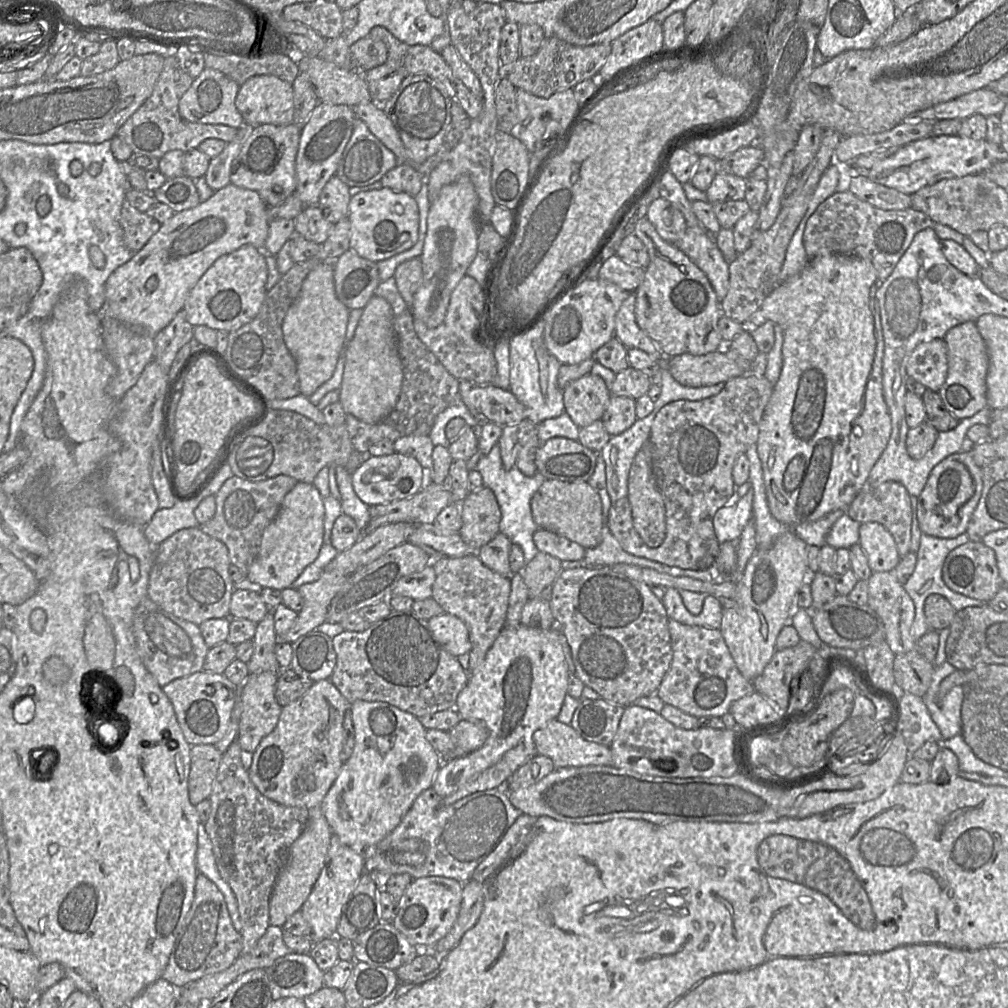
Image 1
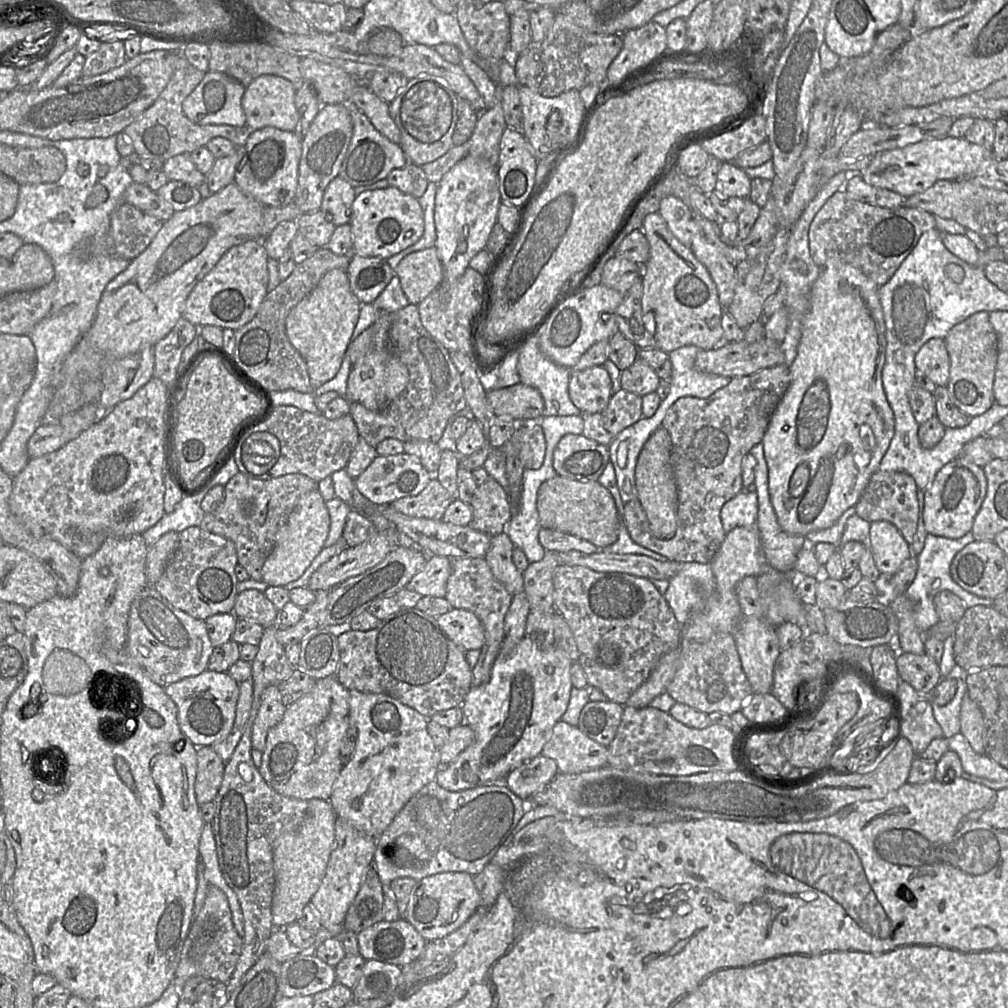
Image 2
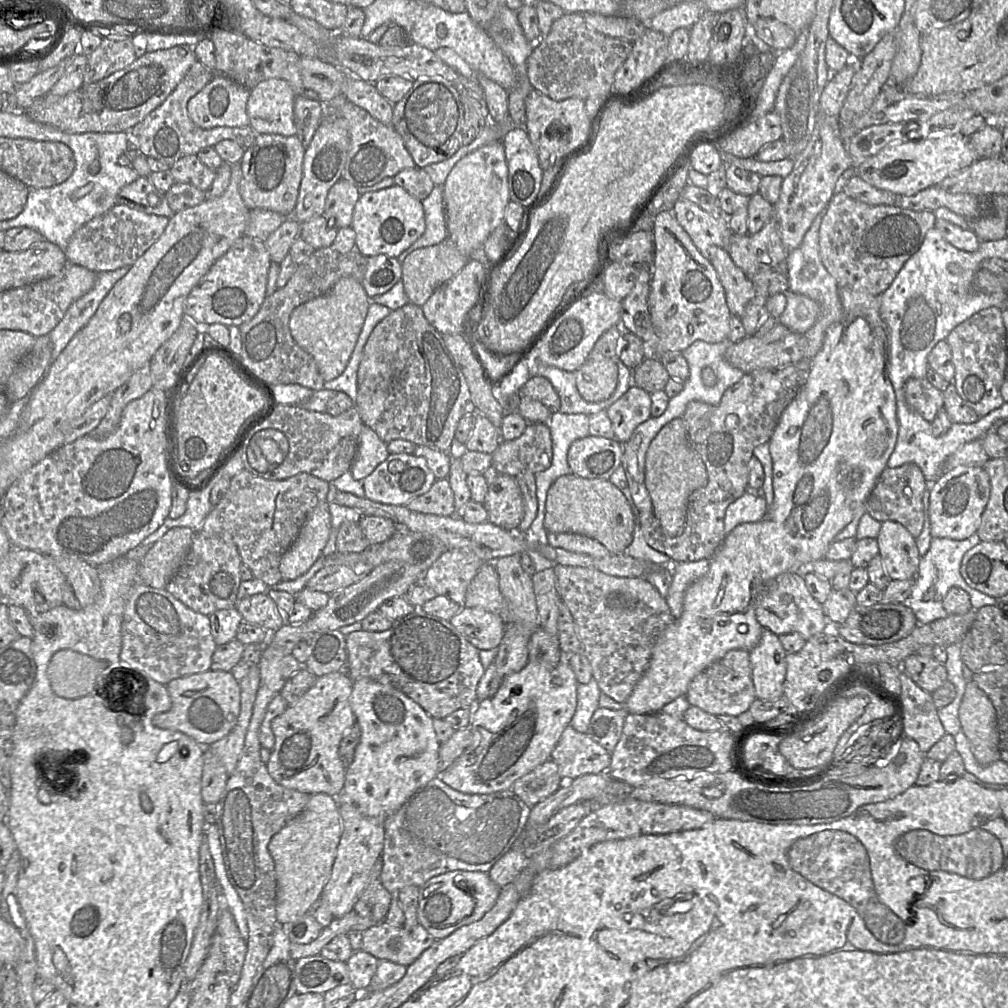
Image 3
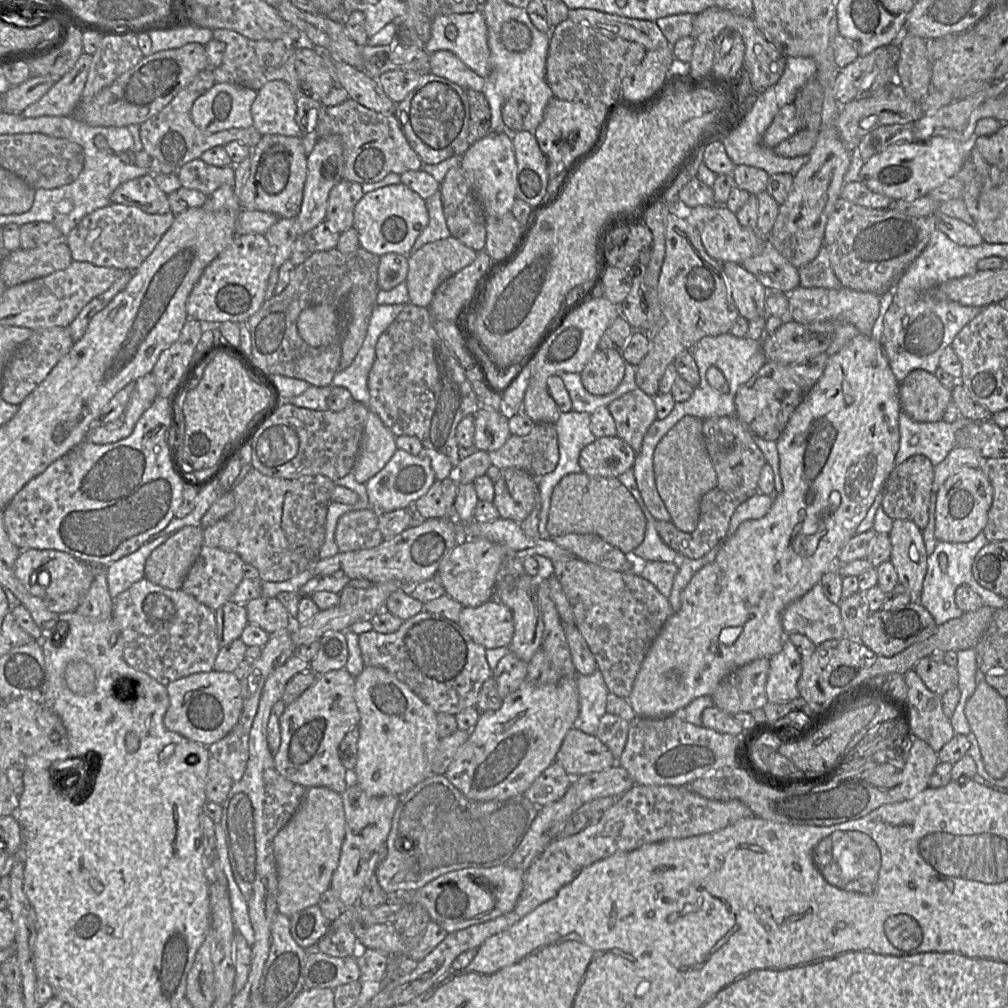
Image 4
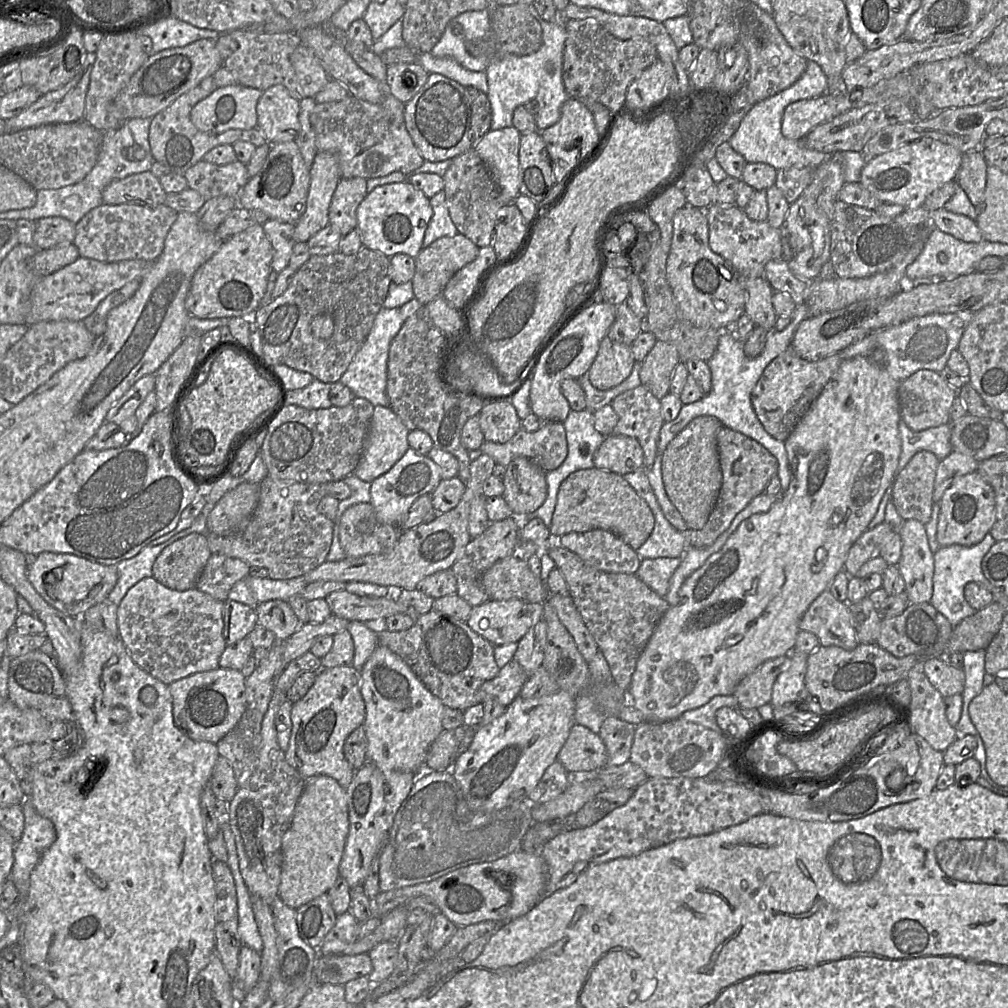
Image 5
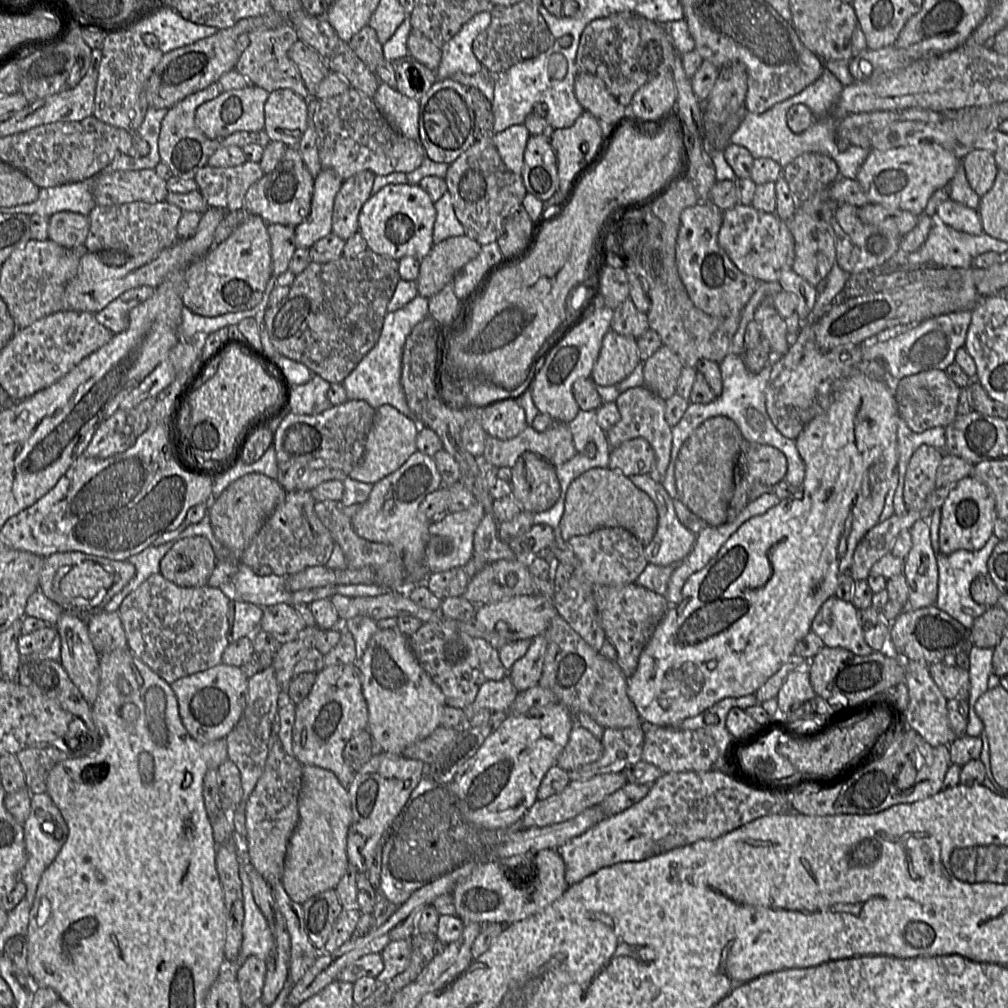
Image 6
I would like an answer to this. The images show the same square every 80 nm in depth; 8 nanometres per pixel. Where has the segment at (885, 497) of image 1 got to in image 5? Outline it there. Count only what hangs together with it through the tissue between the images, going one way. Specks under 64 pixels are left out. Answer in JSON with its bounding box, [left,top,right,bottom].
[890,450,939,525]

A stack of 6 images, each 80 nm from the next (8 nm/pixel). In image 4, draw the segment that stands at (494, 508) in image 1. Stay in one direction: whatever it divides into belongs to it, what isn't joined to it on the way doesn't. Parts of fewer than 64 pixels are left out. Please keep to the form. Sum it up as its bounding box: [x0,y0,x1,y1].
[492,467,538,523]

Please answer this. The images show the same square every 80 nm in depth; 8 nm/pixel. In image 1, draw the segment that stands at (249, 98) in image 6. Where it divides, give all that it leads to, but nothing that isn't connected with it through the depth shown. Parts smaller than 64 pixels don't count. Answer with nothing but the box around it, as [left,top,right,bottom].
[179,67,245,129]

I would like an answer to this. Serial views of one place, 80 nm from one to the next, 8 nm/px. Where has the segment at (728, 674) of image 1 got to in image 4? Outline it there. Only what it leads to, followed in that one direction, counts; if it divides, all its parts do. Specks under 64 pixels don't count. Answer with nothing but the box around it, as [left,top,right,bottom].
[710,658,769,714]

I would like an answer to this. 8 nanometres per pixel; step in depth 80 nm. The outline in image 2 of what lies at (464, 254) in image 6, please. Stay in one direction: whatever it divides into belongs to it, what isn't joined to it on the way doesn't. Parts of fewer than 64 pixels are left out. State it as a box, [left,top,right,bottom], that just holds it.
[395,248,443,305]

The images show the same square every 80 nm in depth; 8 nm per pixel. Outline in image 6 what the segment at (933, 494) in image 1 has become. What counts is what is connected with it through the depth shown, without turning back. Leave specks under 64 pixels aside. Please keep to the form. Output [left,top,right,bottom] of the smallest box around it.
[939,476,995,555]

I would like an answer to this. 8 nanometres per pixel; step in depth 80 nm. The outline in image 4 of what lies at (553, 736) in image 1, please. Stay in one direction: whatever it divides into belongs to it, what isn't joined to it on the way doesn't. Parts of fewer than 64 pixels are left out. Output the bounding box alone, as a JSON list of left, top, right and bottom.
[556,727,616,778]

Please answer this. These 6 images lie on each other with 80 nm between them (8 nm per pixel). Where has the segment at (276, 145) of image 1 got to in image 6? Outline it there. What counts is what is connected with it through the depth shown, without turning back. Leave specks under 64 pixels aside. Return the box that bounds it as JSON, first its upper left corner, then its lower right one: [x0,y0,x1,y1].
[244,146,314,227]

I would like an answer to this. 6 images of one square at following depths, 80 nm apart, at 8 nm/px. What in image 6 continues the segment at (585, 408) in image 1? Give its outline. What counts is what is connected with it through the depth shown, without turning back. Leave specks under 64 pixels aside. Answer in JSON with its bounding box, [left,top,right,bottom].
[590,329,641,385]

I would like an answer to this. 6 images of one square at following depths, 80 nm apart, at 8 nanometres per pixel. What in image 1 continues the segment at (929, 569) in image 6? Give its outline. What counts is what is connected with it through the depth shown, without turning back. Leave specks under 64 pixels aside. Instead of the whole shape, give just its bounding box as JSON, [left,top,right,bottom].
[858,523,901,573]

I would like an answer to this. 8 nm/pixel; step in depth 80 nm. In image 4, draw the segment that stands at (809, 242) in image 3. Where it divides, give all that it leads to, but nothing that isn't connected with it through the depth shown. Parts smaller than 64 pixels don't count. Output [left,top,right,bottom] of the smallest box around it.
[798,246,841,289]

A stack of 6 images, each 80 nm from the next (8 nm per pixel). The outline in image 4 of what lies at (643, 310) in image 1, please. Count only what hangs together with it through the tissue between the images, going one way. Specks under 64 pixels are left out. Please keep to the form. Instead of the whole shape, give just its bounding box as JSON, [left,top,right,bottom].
[636,213,739,397]

